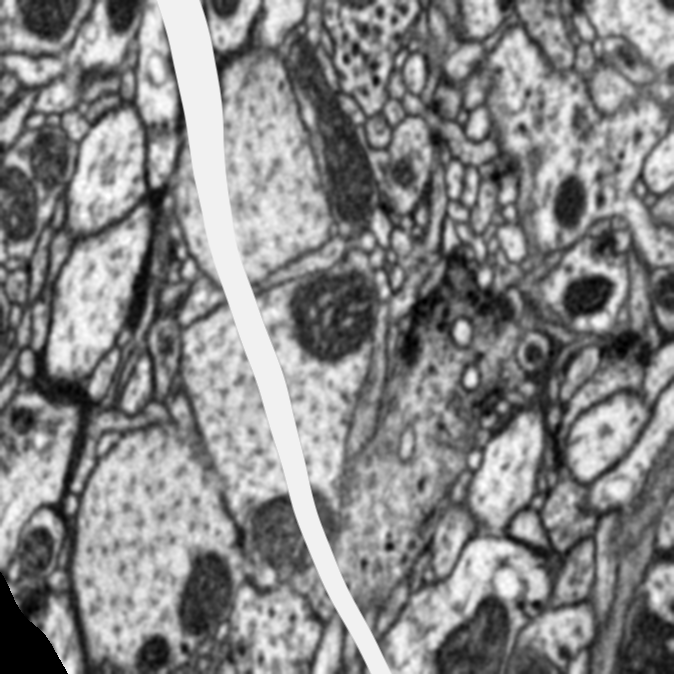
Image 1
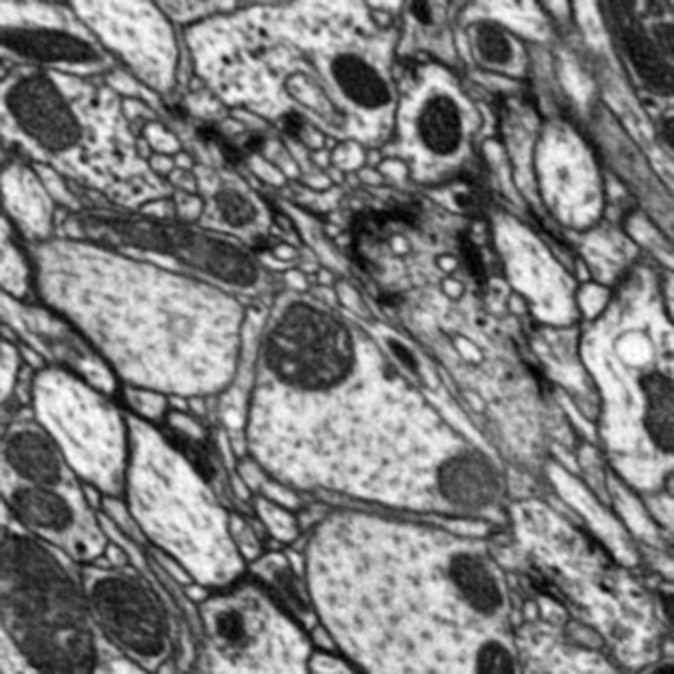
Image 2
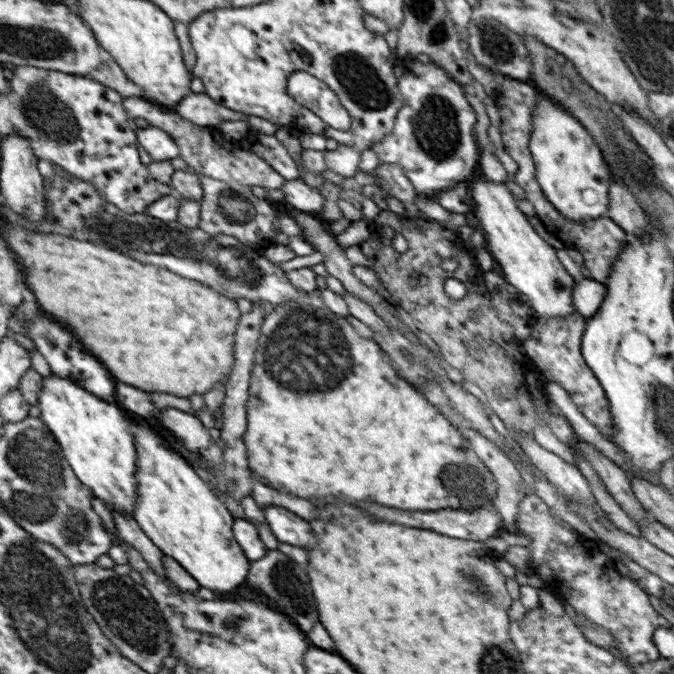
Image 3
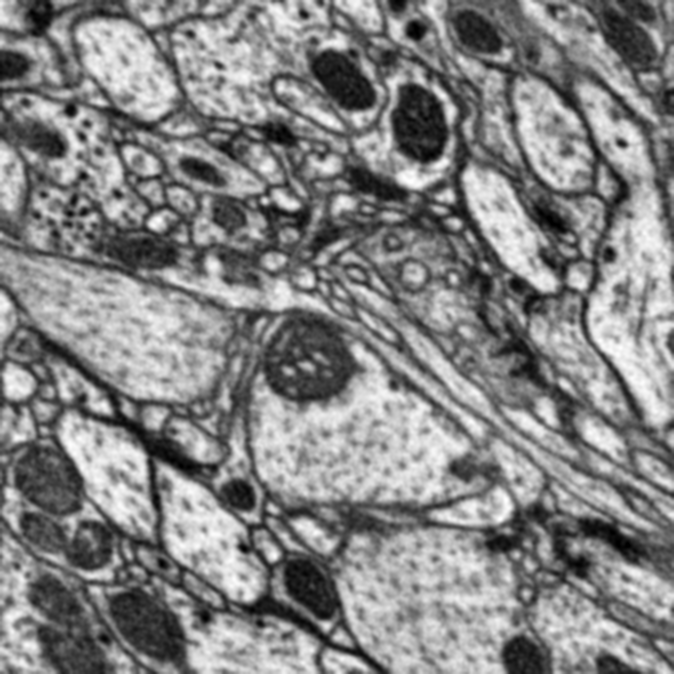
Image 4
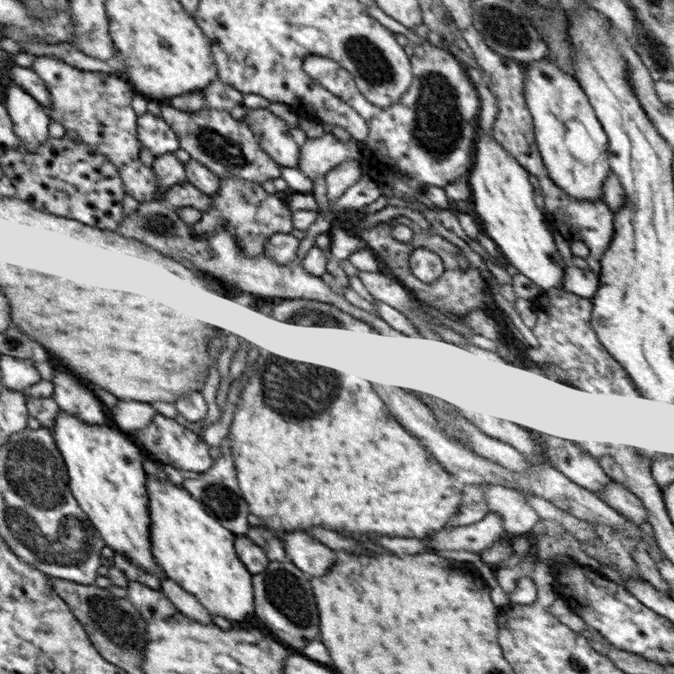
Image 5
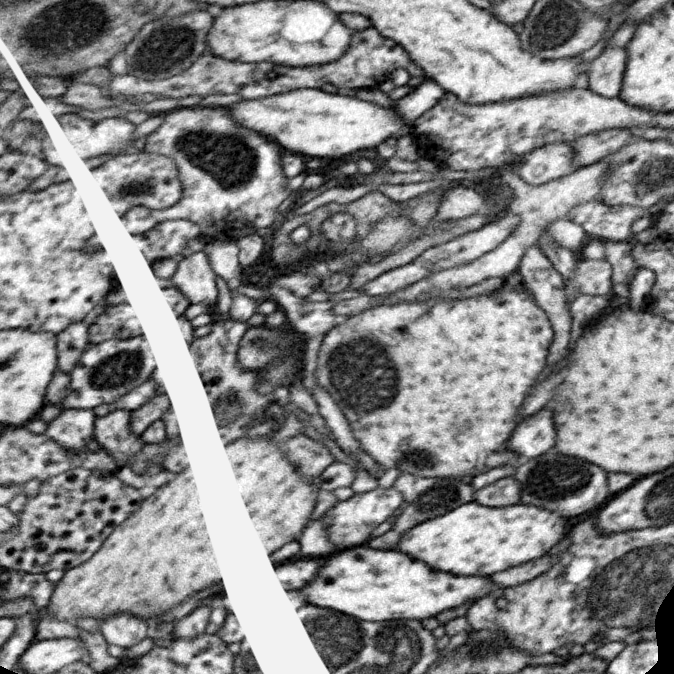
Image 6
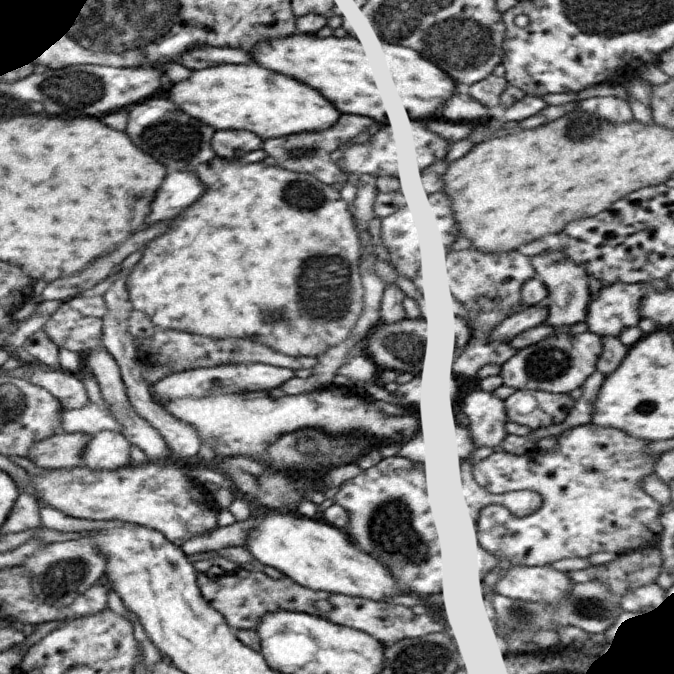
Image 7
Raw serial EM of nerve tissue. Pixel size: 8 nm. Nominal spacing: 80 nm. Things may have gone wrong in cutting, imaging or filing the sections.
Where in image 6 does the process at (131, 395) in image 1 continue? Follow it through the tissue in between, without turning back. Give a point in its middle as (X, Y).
(534, 436)

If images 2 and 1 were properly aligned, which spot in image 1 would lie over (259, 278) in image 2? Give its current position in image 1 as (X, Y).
(360, 233)

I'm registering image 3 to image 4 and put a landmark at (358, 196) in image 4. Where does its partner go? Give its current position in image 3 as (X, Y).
(368, 198)

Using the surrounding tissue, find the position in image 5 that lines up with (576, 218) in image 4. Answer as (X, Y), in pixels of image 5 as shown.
(586, 229)

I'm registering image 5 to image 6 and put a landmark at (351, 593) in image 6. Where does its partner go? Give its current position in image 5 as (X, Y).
(92, 471)

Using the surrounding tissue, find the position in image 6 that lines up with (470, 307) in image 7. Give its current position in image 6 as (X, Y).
(242, 389)

